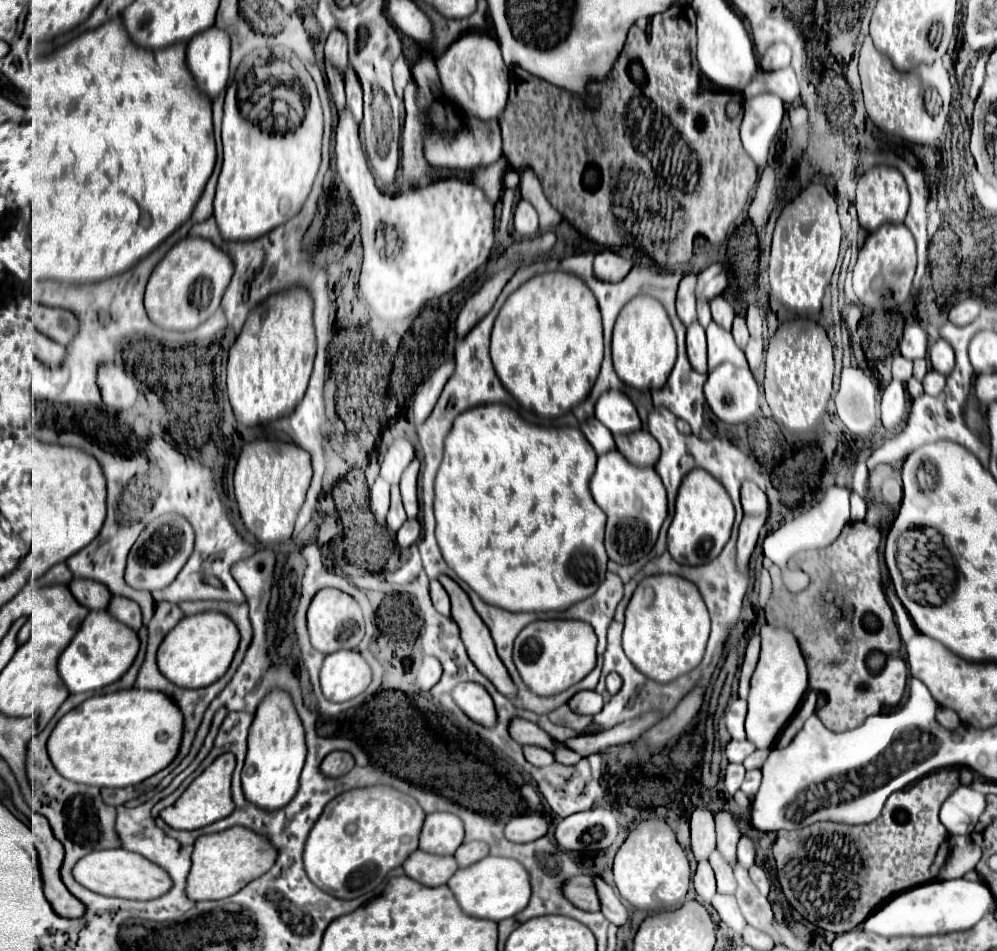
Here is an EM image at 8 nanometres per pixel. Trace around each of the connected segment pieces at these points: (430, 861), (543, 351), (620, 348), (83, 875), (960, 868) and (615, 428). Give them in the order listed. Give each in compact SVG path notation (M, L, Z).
M415 850L403 864L405 874L425 886L447 884L457 868L455 856L433 856L421 850Z
M545 272L527 280L503 304L491 334L491 360L501 384L539 416L561 416L583 402L593 388L603 360L603 328L597 300L587 284L567 272Z
M635 296L617 316L613 328L613 364L617 376L637 390L663 388L677 358L675 332L663 304L651 296Z
M123 848L97 850L97 852L83 856L73 868L73 876L79 884L89 888L91 892L97 892L103 896L125 898L125 900L153 900L153 898L167 894L173 884L173 880L161 866L149 862L141 854L133 854Z
M967 836L955 838L955 844L951 848L951 858L947 858L945 866L939 872L941 880L949 878L963 878L969 870L977 866L981 858L981 848L975 846Z
M619 390L603 392L595 404L597 420L611 430L611 434L629 434L641 430L641 420L633 402Z

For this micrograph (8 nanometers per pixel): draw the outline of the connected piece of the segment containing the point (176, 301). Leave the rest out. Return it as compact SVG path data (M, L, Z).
M191 236L183 238L165 254L149 278L145 292L145 310L149 320L165 330L195 330L211 314L215 314L231 282L231 276L231 258L213 242Z

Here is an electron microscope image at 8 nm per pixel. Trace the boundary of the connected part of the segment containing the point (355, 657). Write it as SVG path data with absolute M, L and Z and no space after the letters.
M339 650L325 658L321 668L323 696L331 702L347 702L371 684L371 668L359 652Z

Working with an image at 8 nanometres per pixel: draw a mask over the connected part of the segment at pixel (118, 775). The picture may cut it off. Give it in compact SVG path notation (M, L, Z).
M119 690L91 696L67 712L53 728L47 752L57 772L91 786L135 786L167 768L179 752L183 720L179 706L157 690Z

